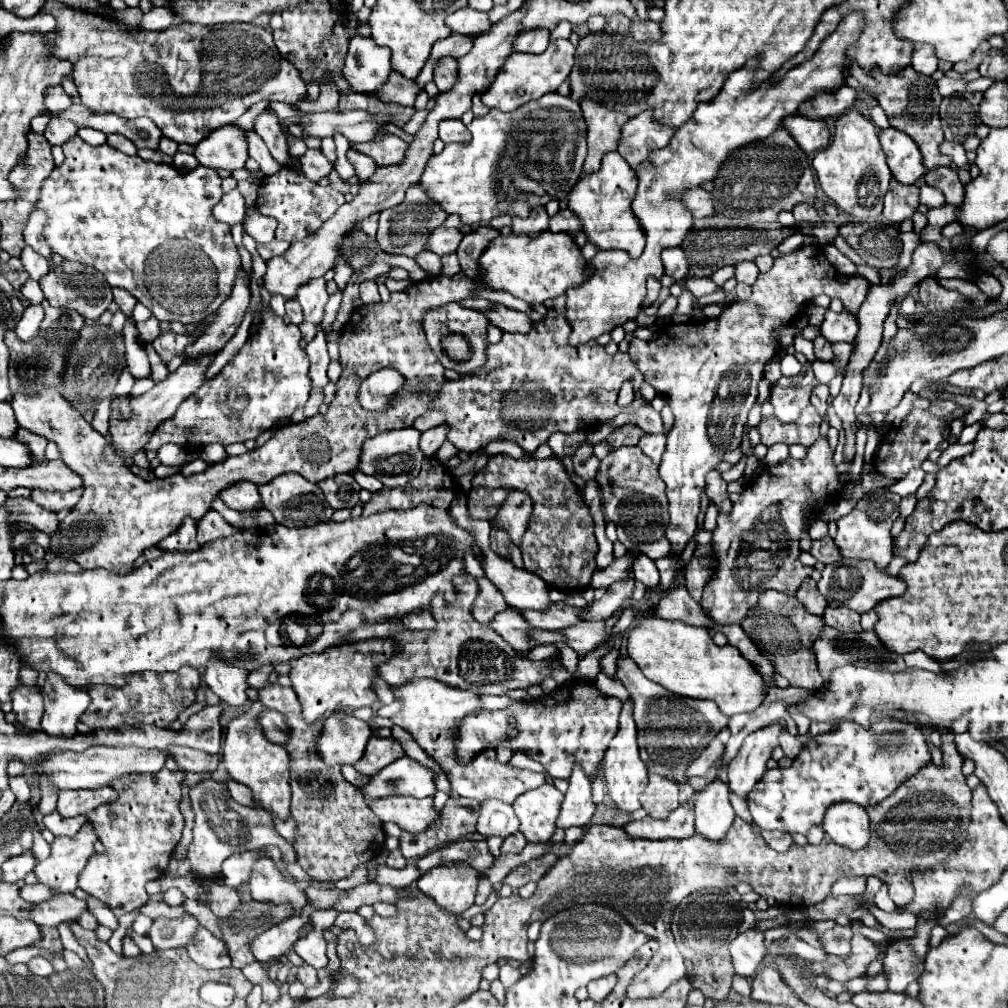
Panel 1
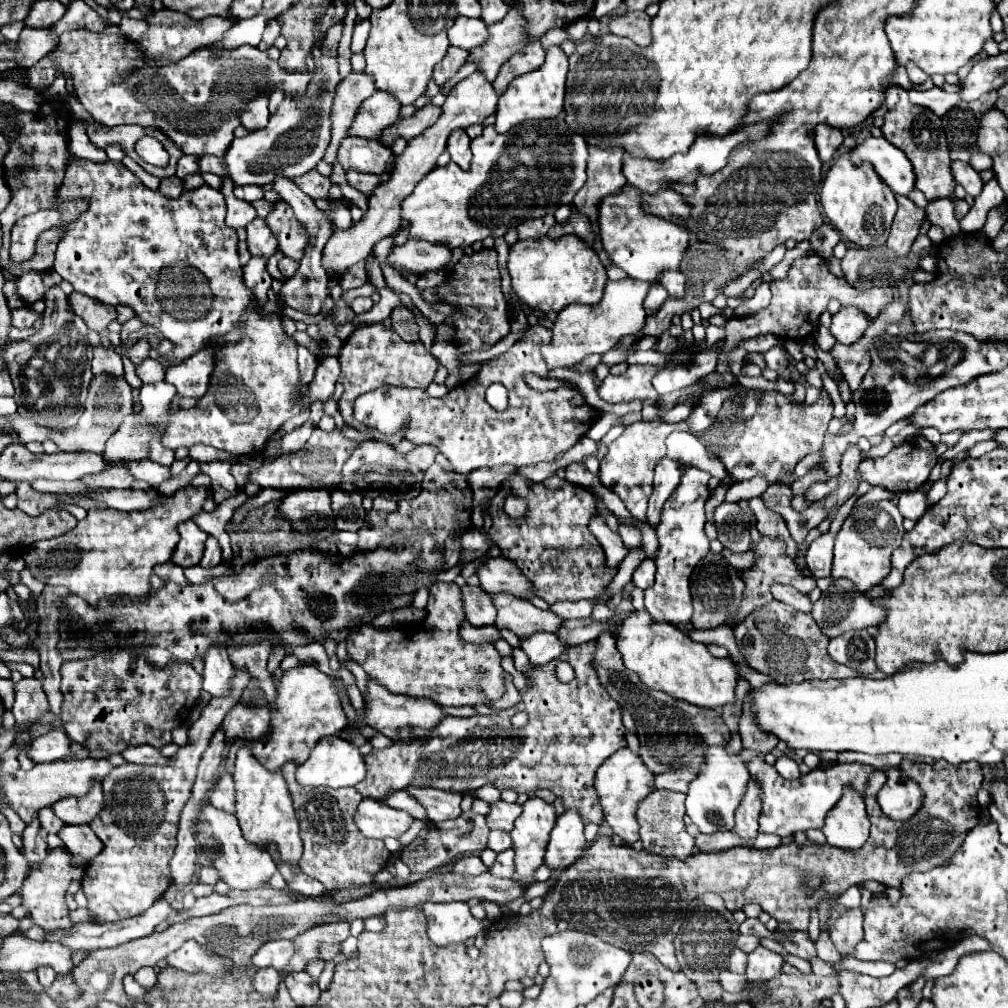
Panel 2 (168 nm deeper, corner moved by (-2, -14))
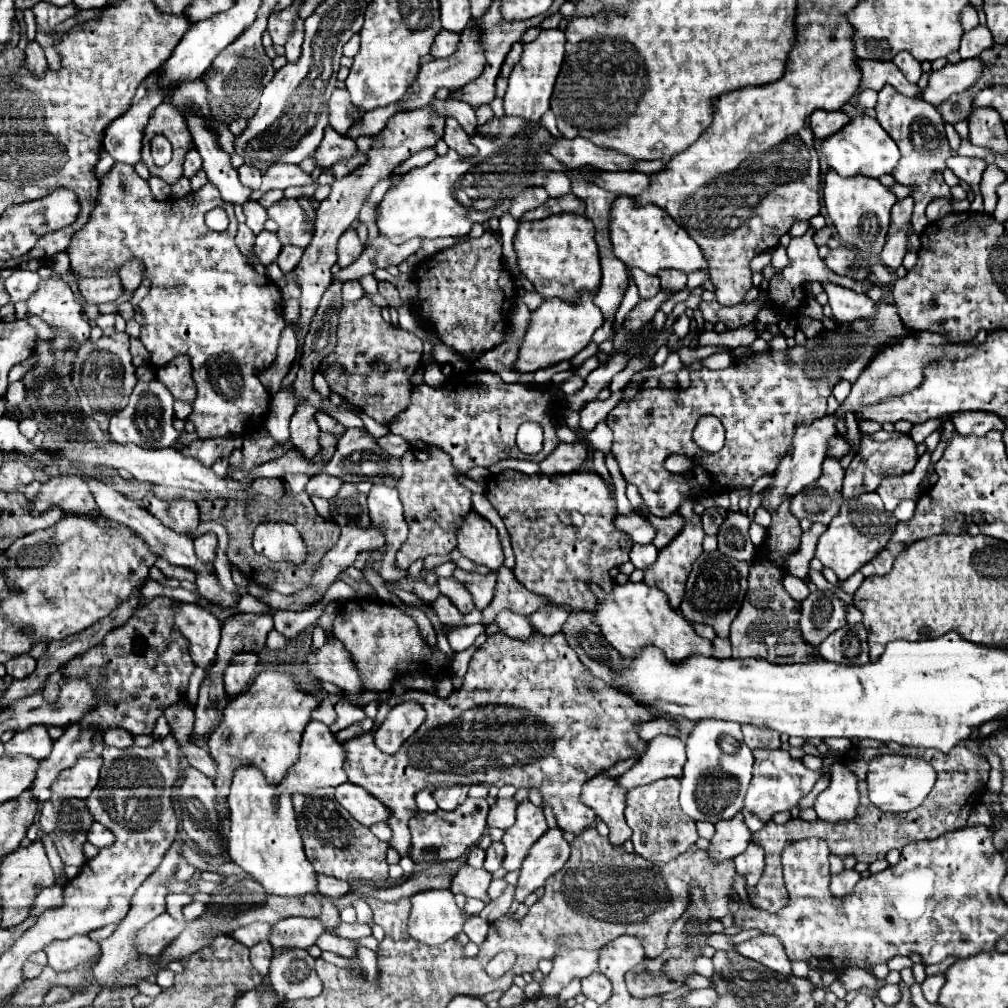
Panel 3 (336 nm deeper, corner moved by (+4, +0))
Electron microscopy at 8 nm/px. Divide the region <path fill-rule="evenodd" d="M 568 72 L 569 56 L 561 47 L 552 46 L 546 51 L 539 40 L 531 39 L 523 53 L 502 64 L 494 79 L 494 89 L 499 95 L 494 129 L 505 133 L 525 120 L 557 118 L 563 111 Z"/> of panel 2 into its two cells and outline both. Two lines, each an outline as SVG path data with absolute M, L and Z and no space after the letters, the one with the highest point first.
M531 39L531 43L523 53L509 58L505 64L502 64L493 85L498 95L501 95L508 88L508 83L513 78L538 70L544 64L546 58L546 49L542 47L539 40Z
M559 46L549 47L545 62L538 70L513 78L506 91L499 95L494 129L505 133L525 120L557 118L556 116L563 111L568 72L569 56Z

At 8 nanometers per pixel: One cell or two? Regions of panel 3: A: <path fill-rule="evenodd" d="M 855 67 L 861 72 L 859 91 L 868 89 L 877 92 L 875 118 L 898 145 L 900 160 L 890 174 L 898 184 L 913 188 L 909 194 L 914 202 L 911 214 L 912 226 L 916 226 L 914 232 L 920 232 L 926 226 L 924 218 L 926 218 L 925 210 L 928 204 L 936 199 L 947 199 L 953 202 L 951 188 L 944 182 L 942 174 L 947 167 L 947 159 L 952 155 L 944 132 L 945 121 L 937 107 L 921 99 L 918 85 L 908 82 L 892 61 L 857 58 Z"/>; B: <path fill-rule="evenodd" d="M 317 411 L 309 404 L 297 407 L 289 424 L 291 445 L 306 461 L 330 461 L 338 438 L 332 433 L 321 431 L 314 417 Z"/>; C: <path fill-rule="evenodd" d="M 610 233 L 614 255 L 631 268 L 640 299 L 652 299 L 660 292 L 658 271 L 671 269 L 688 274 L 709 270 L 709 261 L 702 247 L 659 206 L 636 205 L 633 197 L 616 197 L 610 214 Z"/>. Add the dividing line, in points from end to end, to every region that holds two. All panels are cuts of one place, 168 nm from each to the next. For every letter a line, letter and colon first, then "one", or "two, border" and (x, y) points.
A: two, border (877, 92), (888, 84), (904, 95), (920, 97)
B: two, border (321, 431), (318, 436), (320, 450), (311, 461)
C: two, border (631, 269), (634, 266), (656, 275)

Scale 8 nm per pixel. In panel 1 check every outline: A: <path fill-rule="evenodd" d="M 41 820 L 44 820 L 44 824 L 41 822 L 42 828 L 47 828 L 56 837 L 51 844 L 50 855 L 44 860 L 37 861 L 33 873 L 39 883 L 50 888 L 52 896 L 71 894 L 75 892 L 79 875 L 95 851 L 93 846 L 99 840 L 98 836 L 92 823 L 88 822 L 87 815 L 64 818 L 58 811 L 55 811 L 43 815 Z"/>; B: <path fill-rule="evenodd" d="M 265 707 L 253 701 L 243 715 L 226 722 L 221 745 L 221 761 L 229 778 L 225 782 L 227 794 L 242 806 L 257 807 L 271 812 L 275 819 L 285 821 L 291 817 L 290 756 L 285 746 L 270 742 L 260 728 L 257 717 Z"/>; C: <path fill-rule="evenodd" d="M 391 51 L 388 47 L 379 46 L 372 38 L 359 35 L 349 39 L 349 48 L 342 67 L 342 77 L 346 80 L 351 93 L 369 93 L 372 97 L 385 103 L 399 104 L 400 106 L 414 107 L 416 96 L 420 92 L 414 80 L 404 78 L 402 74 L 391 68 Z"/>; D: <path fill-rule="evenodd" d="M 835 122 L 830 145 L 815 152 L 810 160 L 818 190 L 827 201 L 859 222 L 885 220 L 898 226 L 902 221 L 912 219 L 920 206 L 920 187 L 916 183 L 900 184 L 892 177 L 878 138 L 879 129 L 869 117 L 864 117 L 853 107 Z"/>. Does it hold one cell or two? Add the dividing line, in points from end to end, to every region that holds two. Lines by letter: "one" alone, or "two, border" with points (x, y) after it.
A: two, border (87, 821), (73, 836), (59, 835), (56, 837)
B: two, border (229, 777), (242, 783), (250, 790), (255, 806)
C: two, border (392, 70), (384, 82), (369, 93)
D: two, border (892, 177), (883, 196), (882, 219)

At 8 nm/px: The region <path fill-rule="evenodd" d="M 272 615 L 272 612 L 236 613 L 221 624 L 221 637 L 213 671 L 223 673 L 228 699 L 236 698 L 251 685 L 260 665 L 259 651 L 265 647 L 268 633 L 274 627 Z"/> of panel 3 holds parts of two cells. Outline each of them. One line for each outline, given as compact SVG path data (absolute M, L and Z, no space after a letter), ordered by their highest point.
M272 612L236 613L225 620L221 624L221 637L213 671L225 671L234 654L263 649L268 633L274 627L272 615Z
M259 651L234 654L229 667L222 672L228 699L236 698L249 688L259 665Z

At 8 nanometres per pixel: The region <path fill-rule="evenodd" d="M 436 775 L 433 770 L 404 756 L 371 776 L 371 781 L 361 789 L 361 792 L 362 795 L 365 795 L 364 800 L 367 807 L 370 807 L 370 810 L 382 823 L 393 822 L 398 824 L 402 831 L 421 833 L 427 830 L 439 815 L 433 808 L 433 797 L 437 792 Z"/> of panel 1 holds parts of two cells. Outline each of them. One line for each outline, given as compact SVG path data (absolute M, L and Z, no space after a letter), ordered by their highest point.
M408 756L395 760L371 776L371 781L361 789L362 795L383 797L410 795L414 798L433 798L436 795L436 775Z
M365 795L367 807L382 823L398 824L402 831L421 833L439 815L433 808L433 798L414 798L410 795L388 795L373 797Z

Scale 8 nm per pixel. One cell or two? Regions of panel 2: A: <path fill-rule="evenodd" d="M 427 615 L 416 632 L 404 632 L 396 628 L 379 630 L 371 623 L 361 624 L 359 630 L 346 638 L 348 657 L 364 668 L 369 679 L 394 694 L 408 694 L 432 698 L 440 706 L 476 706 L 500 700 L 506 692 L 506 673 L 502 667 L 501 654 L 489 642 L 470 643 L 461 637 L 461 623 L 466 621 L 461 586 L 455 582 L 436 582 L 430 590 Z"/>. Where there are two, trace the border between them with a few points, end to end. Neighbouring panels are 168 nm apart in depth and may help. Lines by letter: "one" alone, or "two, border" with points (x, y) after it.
A: one

